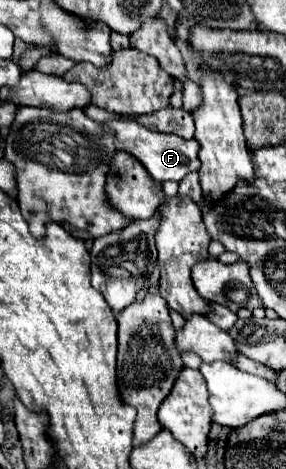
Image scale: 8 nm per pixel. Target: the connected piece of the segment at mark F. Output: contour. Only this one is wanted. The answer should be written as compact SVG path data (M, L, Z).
M111 121L107 123L111 129L115 129L115 145L117 149L123 149L127 153L131 153L133 157L137 157L143 167L149 171L149 175L163 183L163 181L181 181L189 171L197 171L199 169L199 161L197 161L197 153L199 153L199 143L195 139L181 139L179 135L167 135L167 133L155 133L149 131L145 127L141 127L139 123L133 121Z

